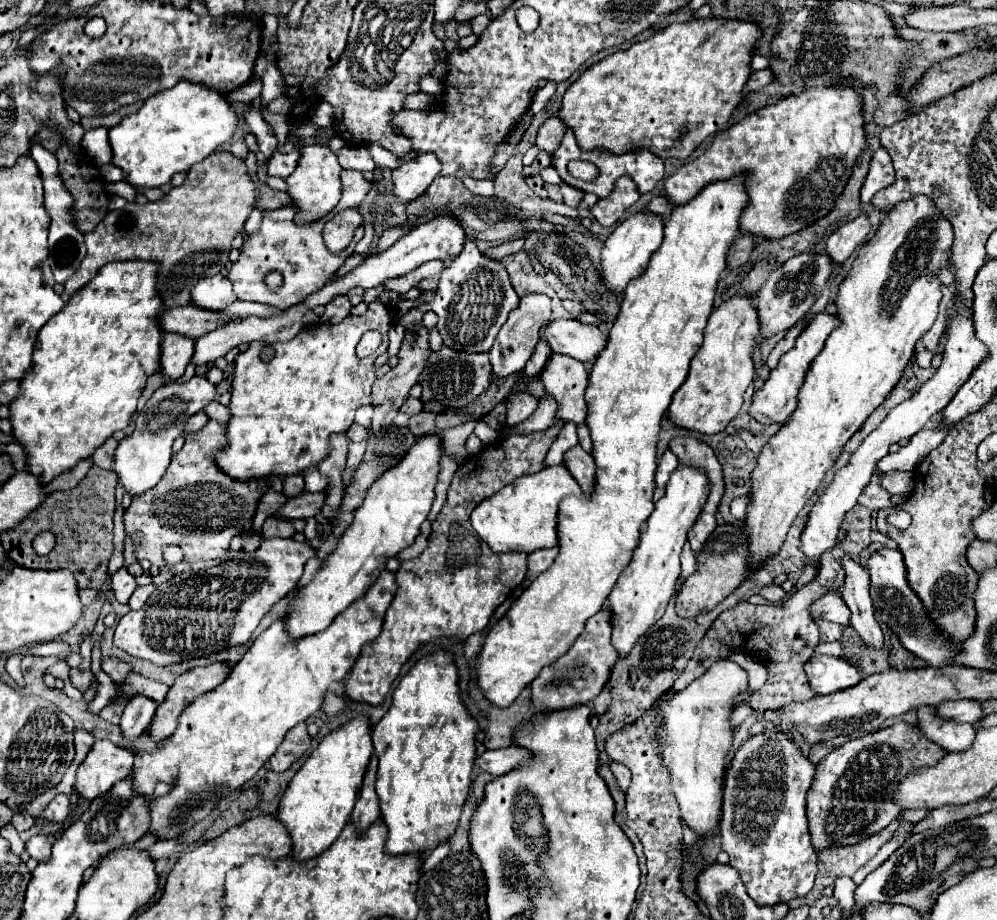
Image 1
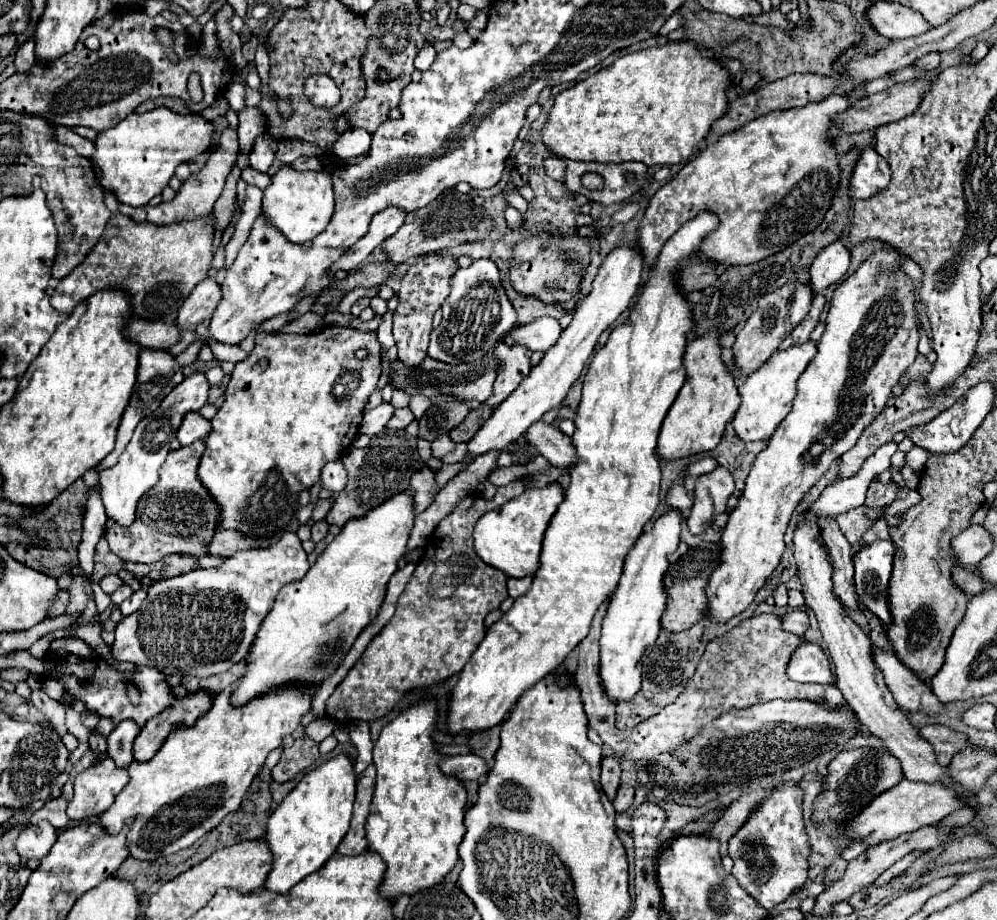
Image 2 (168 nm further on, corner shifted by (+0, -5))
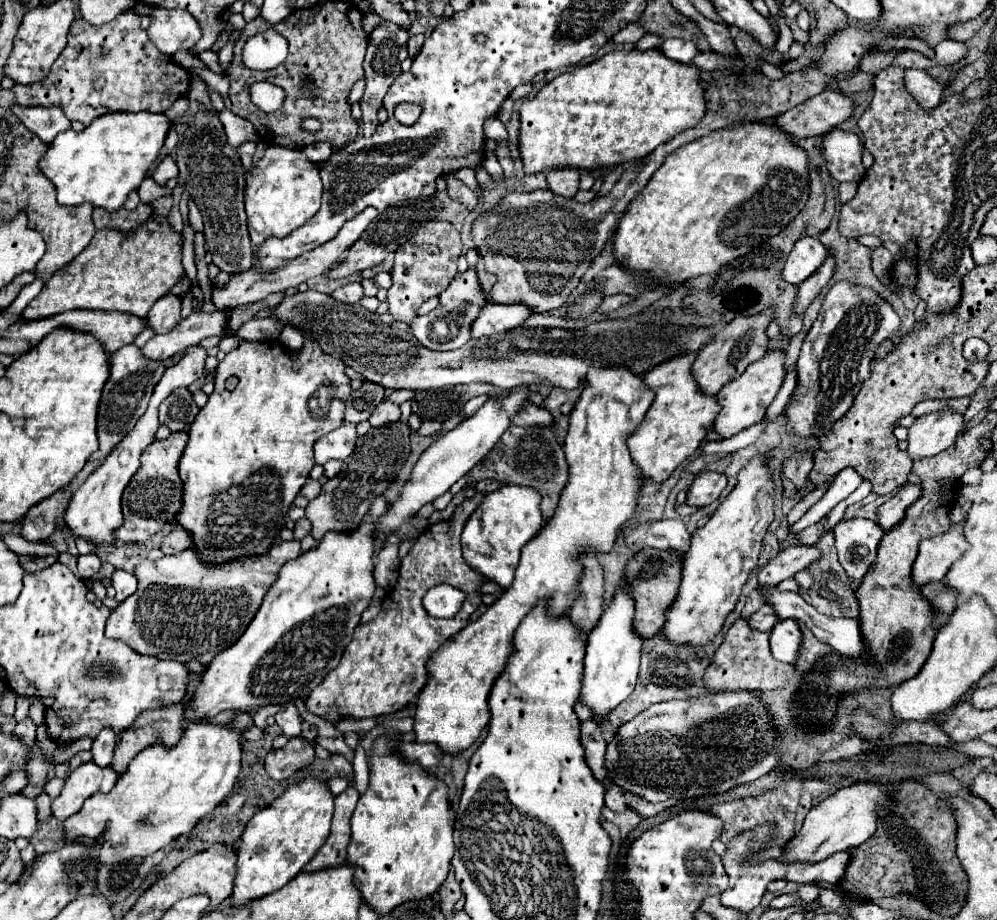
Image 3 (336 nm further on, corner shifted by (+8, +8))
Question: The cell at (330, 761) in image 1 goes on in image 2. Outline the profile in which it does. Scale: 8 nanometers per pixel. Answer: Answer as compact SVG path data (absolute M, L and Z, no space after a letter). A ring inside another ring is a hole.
M337 755L307 773L267 821L267 833L263 839L273 853L273 863L263 887L287 895L293 885L321 869L337 851L337 845L349 829L353 801L355 773L353 761L347 755Z

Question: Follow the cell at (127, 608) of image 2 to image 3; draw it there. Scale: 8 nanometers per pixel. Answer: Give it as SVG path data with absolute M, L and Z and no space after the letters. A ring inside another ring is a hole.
M115 570L113 578L111 578L111 586L117 592L117 602L123 602L127 596L131 596L137 590L137 578L135 574L129 574L125 570Z

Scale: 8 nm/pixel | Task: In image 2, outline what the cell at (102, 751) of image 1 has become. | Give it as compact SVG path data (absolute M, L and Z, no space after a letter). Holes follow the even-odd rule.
M109 757L99 759L75 777L75 795L67 805L71 821L101 815L129 783L127 769L119 769Z

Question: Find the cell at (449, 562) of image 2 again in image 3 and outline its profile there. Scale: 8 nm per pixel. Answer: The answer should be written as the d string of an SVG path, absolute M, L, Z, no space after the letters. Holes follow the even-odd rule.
M479 492L473 498L467 498L455 508L449 520L431 524L413 542L411 550L401 560L397 580L399 588L389 592L375 620L357 626L351 644L345 648L339 668L331 670L331 674L323 678L323 684L319 684L319 688L307 696L305 704L313 714L329 722L339 722L343 718L377 718L397 712L421 692L429 680L427 660L445 640L467 626L469 616L479 608L483 598L479 588L485 582L485 576L473 570L463 558L459 536L467 518L481 506L485 496L485 492ZM437 584L449 584L465 592L463 608L453 618L435 618L423 608L425 592Z

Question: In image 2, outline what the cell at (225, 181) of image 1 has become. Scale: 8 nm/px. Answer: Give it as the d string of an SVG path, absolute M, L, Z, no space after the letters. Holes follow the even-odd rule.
M113 211L111 219L107 221L107 229L99 239L99 243L95 245L95 249L87 255L87 259L79 267L75 267L55 287L55 293L51 295L51 307L63 315L71 315L81 301L85 301L97 291L111 287L111 289L123 289L131 295L131 313L135 317L141 317L145 321L173 323L179 305L187 299L187 293L191 293L191 289L207 277L207 271L211 269L211 259L213 259L213 215L209 215L207 223L205 219L195 219L195 221L157 227L147 221L135 223L133 219L121 215L119 211Z

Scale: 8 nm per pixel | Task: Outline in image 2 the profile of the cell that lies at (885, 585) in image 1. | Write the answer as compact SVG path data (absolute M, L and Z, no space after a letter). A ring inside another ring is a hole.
M891 539L873 541L869 545L863 545L863 549L855 553L855 591L859 593L861 603L883 623L891 623L887 589L893 555L895 545Z

